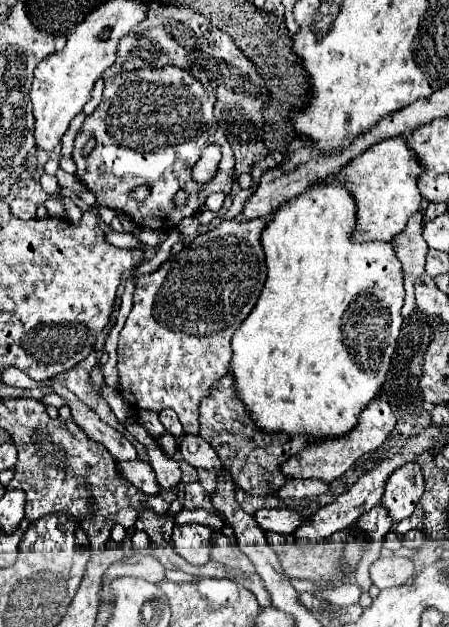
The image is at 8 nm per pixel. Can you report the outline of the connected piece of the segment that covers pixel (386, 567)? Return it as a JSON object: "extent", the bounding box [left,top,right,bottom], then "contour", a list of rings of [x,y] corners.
{"extent":[371,557,413,589],"contour":[[[379,557],[371,565],[371,581],[379,589],[403,585],[413,575],[413,561],[407,557]]]}

